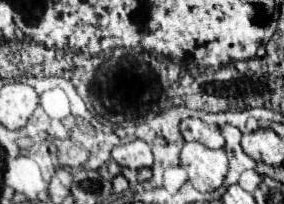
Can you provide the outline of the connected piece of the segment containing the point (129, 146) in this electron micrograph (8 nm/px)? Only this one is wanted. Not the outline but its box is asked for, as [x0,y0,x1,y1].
[111,139,153,169]

